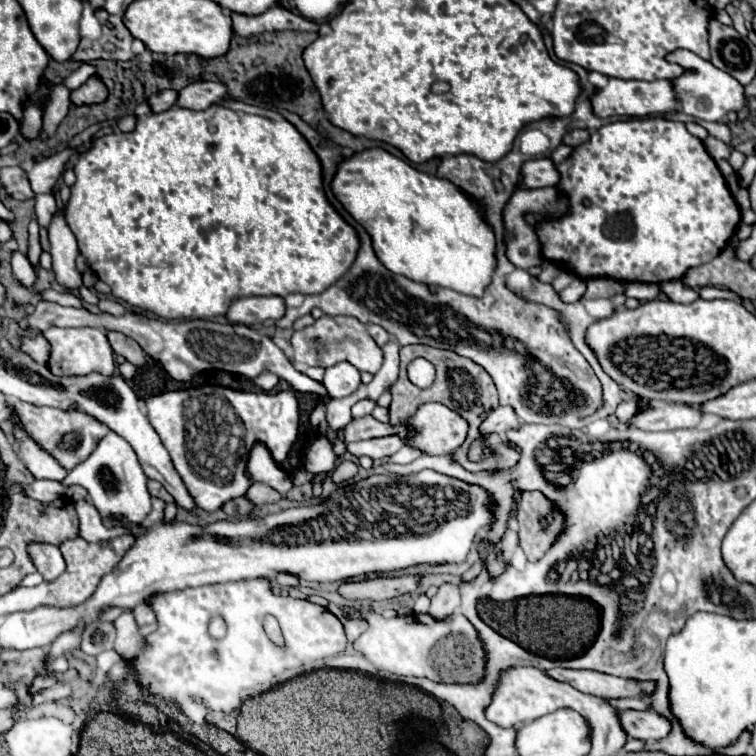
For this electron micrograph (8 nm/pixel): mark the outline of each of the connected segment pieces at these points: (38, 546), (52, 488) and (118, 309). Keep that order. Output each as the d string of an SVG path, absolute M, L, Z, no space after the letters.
M30 542L28 554L36 570L44 576L44 580L54 580L66 570L64 556L58 546L46 544L46 542Z
M34 480L34 484L26 488L26 494L40 502L54 502L62 498L64 492L66 492L66 486L64 482L58 482L58 480Z
M110 298L100 300L100 302L98 302L98 308L100 308L102 312L106 312L106 314L112 314L112 316L122 316L122 314L126 312L126 310L124 310L124 306L122 306L120 302L110 300Z

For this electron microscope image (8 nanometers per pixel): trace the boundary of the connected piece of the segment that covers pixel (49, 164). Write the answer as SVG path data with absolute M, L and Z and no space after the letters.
M62 150L62 152L56 152L52 154L50 158L42 160L42 162L36 162L28 172L28 182L34 190L34 194L46 194L52 190L52 186L56 184L58 176L64 172L64 164L66 160L70 158L74 150Z

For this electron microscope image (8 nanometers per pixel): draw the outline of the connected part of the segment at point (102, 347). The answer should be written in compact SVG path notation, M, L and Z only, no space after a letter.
M50 328L44 332L46 340L50 342L50 360L48 368L54 376L88 376L92 372L112 376L114 366L114 352L106 340L106 334L100 328Z

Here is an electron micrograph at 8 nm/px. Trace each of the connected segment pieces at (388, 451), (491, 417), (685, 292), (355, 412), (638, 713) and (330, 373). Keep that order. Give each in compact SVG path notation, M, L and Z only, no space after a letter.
M384 436L378 440L350 442L350 444L346 444L346 450L356 458L370 456L372 460L384 460L384 458L390 458L394 452L398 452L402 446L404 446L404 442L398 436Z
M498 406L496 410L492 410L480 424L480 434L504 434L510 428L518 428L520 420L518 416L514 416L512 408L506 406Z
M670 280L670 282L662 282L660 284L660 292L672 300L672 302L680 302L680 304L690 304L698 298L698 292L688 288L682 280Z
M364 398L364 400L360 400L360 402L356 402L356 404L352 406L352 416L354 416L354 418L368 416L368 414L372 414L374 406L376 406L376 404L374 404L370 398Z
M624 710L618 714L624 732L638 740L660 740L670 732L670 722L652 710Z
M336 364L334 368L326 368L324 386L330 398L346 398L360 386L360 372L352 364Z

